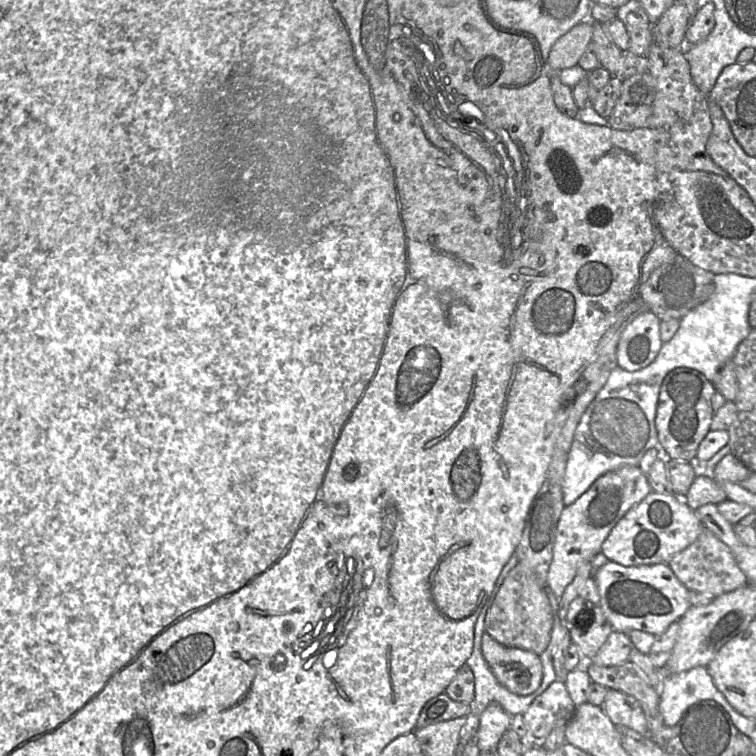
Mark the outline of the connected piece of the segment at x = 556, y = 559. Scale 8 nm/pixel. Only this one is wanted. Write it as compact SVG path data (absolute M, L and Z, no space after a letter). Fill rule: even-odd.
M624 466L597 478L574 503L565 506L557 525L546 589L560 598L581 564L601 552L603 542L616 523L651 491L646 474L638 466Z

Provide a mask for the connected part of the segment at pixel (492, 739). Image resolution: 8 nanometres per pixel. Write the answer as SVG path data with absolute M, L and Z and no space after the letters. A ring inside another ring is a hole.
M496 702L489 704L479 715L476 742L480 754L487 751L496 754L497 745L502 735L510 728L511 717L512 715Z

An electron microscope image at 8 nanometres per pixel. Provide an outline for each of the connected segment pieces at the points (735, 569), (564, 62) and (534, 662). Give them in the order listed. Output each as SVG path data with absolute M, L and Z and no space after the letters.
M705 527L693 543L671 558L668 565L688 591L694 590L718 597L747 584L747 579L730 549Z
M586 19L562 35L552 45L545 60L551 72L560 72L563 69L578 65L578 62L592 41L593 23Z
M487 632L482 636L482 654L498 682L517 695L533 693L541 684L539 655L498 643Z

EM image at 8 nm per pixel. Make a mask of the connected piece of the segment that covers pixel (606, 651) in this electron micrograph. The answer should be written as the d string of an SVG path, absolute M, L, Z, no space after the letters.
M612 630L604 644L599 648L595 656L590 660L584 660L585 663L591 662L599 666L618 666L629 661L630 652L632 649L632 642L626 633L616 632Z

